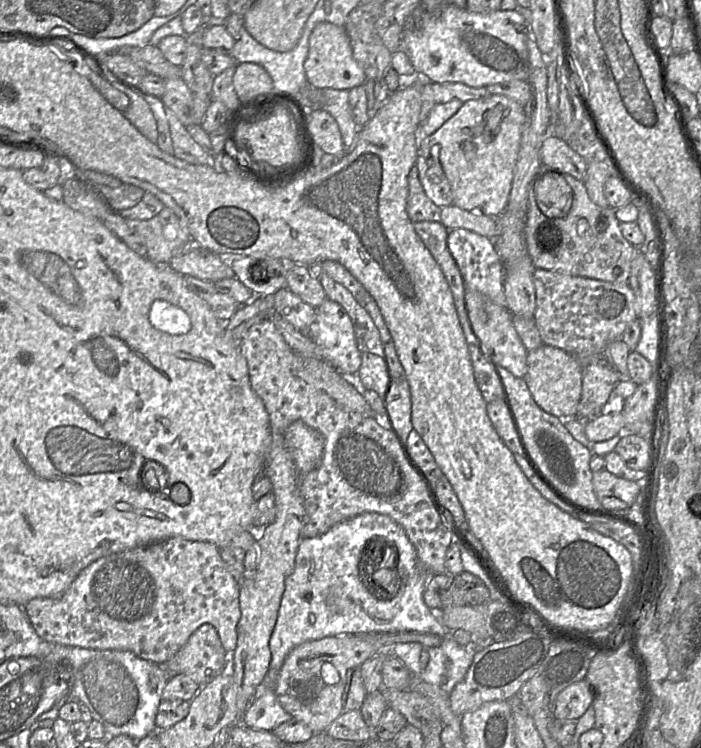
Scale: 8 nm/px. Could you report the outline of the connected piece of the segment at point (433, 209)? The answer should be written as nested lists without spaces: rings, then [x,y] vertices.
[[[415,166],[408,175],[407,213],[412,223],[441,221],[441,208],[426,195]]]

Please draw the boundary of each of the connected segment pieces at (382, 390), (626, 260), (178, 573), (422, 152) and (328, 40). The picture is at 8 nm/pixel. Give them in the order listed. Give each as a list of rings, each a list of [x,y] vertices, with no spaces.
[[[362,352],[361,365],[355,375],[355,382],[362,389],[374,390],[384,398],[390,384],[385,358],[372,352]]]
[[[558,173],[572,189],[573,200],[569,212],[557,220],[548,218],[540,211],[535,198],[534,181],[528,185],[524,236],[534,267],[571,276],[628,284],[636,247],[623,237],[615,209],[596,205],[589,198],[583,181],[567,173]]]
[[[173,537],[146,546],[136,547],[120,553],[104,556],[84,568],[59,598],[34,598],[22,607],[37,635],[43,640],[64,646],[81,647],[95,650],[125,650],[141,659],[163,665],[183,647],[189,637],[202,625],[212,625],[220,638],[224,650],[231,654],[237,647],[237,625],[241,617],[239,606],[239,583],[233,578],[222,560],[219,549],[211,542],[190,541]]]
[[[492,94],[466,101],[435,133],[419,140],[419,155],[431,166],[433,150],[439,147],[439,163],[450,182],[453,205],[470,212],[499,216],[508,205],[524,121],[524,106],[506,96]]]
[[[321,22],[314,28],[309,40],[309,53],[304,62],[307,81],[316,88],[350,90],[364,85],[367,77],[353,57],[353,51],[345,26]]]

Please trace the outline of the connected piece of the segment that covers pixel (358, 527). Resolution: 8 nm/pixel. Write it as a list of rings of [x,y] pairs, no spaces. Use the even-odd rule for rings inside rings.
[[[375,512],[363,513],[363,514],[357,515],[351,519],[348,519],[346,521],[343,521],[343,522],[333,526],[329,531],[327,531],[326,533],[324,533],[320,536],[313,537],[313,538],[302,538],[299,541],[299,545],[297,548],[293,571],[285,579],[285,589],[284,589],[284,592],[283,592],[283,595],[281,598],[277,620],[276,620],[273,632],[271,634],[271,637],[270,637],[269,648],[271,651],[271,662],[269,665],[267,675],[265,676],[264,680],[262,681],[262,683],[258,687],[257,696],[254,698],[254,700],[252,701],[250,706],[244,712],[244,714],[242,715],[239,722],[245,726],[248,726],[251,729],[254,729],[254,730],[272,731],[275,727],[277,727],[280,724],[290,720],[292,718],[292,716],[283,709],[283,707],[281,706],[280,702],[278,701],[276,694],[275,694],[275,691],[274,691],[275,682],[276,682],[276,679],[278,677],[279,671],[280,671],[287,655],[291,652],[291,650],[293,648],[295,648],[296,646],[300,645],[301,643],[304,643],[306,641],[319,640],[321,638],[328,637],[328,636],[354,635],[354,634],[360,634],[360,633],[392,633],[392,632],[401,632],[401,631],[414,631],[414,632],[418,632],[418,633],[422,633],[422,634],[438,635],[442,639],[442,642],[437,647],[424,646],[419,642],[396,643],[394,646],[391,647],[390,654],[392,654],[395,657],[397,657],[398,659],[400,659],[406,665],[406,667],[408,668],[408,670],[410,671],[411,675],[414,678],[417,678],[417,679],[420,679],[420,680],[427,682],[429,684],[438,686],[443,691],[445,691],[447,694],[450,694],[451,691],[453,690],[453,688],[459,682],[461,682],[464,679],[466,672],[467,672],[469,666],[471,665],[471,663],[473,661],[473,657],[476,653],[467,653],[462,645],[459,645],[458,643],[456,643],[453,640],[453,638],[451,637],[452,631],[447,629],[442,624],[438,614],[436,612],[432,611],[425,604],[424,599],[423,599],[423,593],[424,593],[423,591],[424,591],[425,586],[426,586],[426,584],[427,584],[427,582],[431,576],[432,576],[432,574],[428,573],[428,571],[421,568],[419,561],[418,561],[416,549],[413,546],[413,544],[410,542],[404,528],[400,524],[398,524],[396,521],[394,521],[391,517],[384,515],[384,514],[379,514],[379,513],[375,513]],[[377,546],[381,547],[382,558],[379,559],[378,555],[374,555],[373,557],[368,557],[368,556],[371,556],[372,548],[377,547]],[[363,553],[367,554],[367,559],[364,559],[363,557],[361,558]],[[365,560],[366,560],[365,571],[370,574],[369,584],[376,585],[379,588],[387,588],[386,584],[384,584],[381,581],[381,579],[377,578],[377,574],[378,574],[379,570],[393,567],[393,565],[388,565],[388,564],[390,564],[389,560],[396,560],[396,566],[395,567],[397,569],[398,575],[402,579],[402,582],[401,582],[401,587],[398,591],[398,594],[392,600],[389,600],[389,601],[379,600],[379,599],[375,598],[366,589],[364,582],[361,581],[360,575],[359,575],[359,569],[360,570],[362,569]],[[422,651],[426,651],[429,654],[429,662],[424,669],[420,667],[420,662],[419,662],[420,654]]]

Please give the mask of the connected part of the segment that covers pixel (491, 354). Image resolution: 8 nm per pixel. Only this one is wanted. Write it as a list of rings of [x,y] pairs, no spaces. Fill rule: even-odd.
[[[466,289],[465,307],[472,330],[480,341],[484,356],[495,366],[502,366],[518,378],[527,373],[528,351],[523,345],[512,323],[512,315],[507,307],[497,305],[477,291]]]

